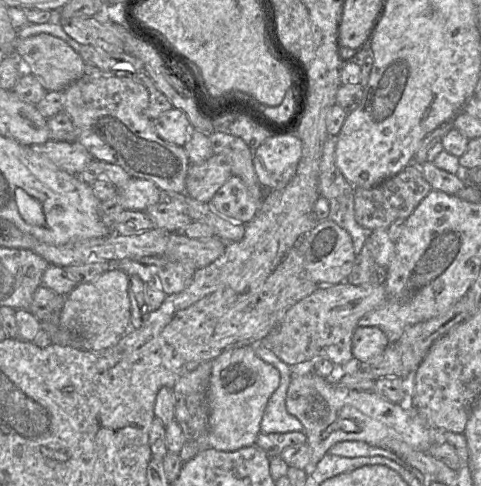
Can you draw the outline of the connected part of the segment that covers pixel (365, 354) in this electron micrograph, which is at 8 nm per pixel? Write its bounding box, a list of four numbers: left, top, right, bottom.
[352,326,389,364]

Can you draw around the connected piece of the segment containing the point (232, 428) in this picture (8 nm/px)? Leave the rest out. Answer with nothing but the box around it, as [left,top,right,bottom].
[207,345,279,451]

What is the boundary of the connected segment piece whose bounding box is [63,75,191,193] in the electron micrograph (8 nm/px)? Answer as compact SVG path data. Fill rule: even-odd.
M83 75L63 92L63 110L73 122L76 141L86 148L94 160L118 165L130 177L151 180L163 193L185 192L186 176L191 165L189 158L183 146L162 139L154 130L152 120L146 116L149 93L140 81L130 77L103 76L95 78Z

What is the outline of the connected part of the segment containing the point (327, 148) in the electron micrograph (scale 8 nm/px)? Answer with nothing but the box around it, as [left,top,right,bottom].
[319,137,368,255]

